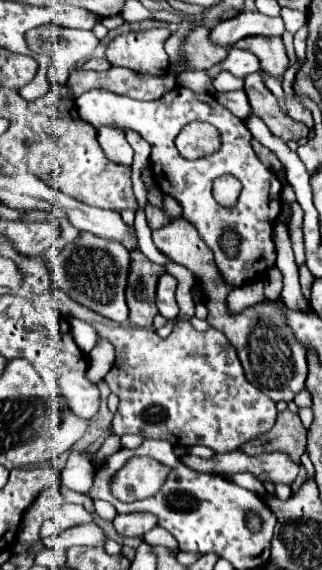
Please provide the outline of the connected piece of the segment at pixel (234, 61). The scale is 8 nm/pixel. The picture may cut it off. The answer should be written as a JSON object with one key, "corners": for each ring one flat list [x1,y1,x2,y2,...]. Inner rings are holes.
{"corners":[[232,48,228,58,216,66,212,66,210,70,207,70,207,74,210,78,214,78,220,70,228,70,230,74,238,76,238,78,244,78,248,74,254,74,254,72,260,72,260,60,252,54,252,52,246,52,246,50,238,50,238,48]]}

